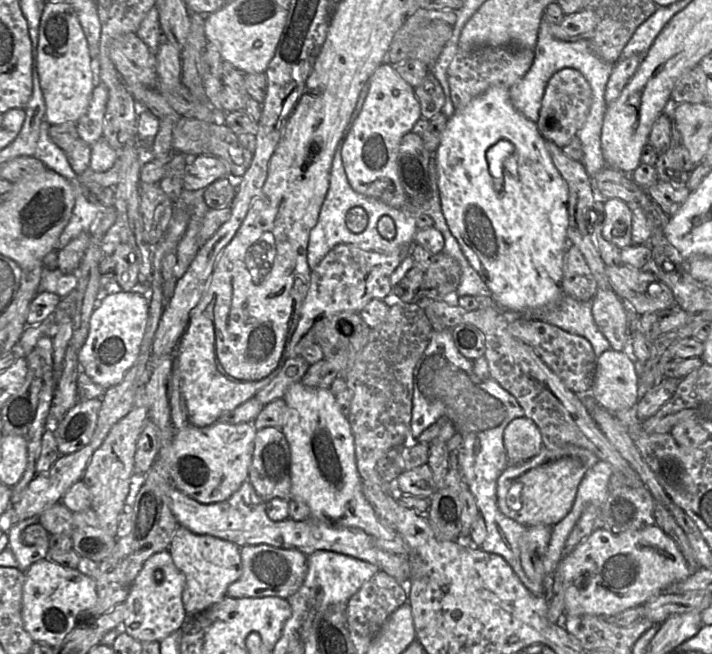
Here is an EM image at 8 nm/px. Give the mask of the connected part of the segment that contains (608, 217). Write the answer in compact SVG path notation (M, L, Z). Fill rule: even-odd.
M617 198L603 202L604 221L602 237L620 250L631 244L632 211L628 204Z

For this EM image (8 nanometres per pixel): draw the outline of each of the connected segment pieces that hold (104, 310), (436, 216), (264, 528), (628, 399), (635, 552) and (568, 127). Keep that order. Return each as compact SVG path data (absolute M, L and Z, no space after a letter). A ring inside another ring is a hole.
M131 291L109 294L94 307L87 339L78 351L80 368L94 383L107 390L124 379L139 357L148 311L147 299Z
M362 94L358 103L356 103L351 123L345 128L334 153L330 169L328 191L322 203L317 223L310 231L307 247L307 262L309 268L312 271L327 253L338 244L353 244L362 250L381 254L400 253L401 251L404 251L404 249L411 250L414 244L414 236L417 231L416 218L419 214L426 213L433 219L433 226L439 230L444 237L444 249L442 252L453 257L461 267L461 281L456 290L456 294L454 294L455 300L457 301L459 297L467 295L473 297L491 296L491 291L463 254L458 241L450 231L443 215L438 190L438 171L435 156L431 155L429 161L429 178L432 194L425 203L411 202L402 208L394 208L376 198L358 193L350 186L343 167L341 151L345 139L361 111L366 95L367 94ZM383 216L389 216L394 221L396 234L392 239L385 239L380 235L377 229L378 221Z
M249 480L227 500L211 504L201 504L187 496L174 485L169 486L170 509L178 524L195 534L211 535L232 542L239 548L246 545L269 545L276 548L293 549L308 556L318 550L333 551L376 565L394 577L401 585L409 581L408 559L378 548L362 530L334 528L319 520L294 521L287 518L274 522L265 512L265 502L257 495Z
M608 349L596 358L589 392L601 408L612 414L636 406L640 389L631 355Z
M656 525L622 533L598 528L563 556L555 571L564 589L564 613L600 617L641 606L690 575L676 543Z
M563 68L549 79L542 99L536 126L545 141L552 141L563 148L576 136L584 124L592 103L592 90L578 70Z

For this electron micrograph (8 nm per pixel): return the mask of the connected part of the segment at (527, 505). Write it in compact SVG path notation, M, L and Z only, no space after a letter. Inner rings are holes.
M575 445L543 446L531 459L509 465L497 481L497 504L507 517L526 527L553 526L571 510L585 473L599 460L587 449Z

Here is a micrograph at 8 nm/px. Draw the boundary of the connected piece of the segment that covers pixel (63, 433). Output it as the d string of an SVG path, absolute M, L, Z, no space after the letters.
M93 398L79 400L68 410L53 431L60 455L74 453L90 443L101 407L101 398Z

